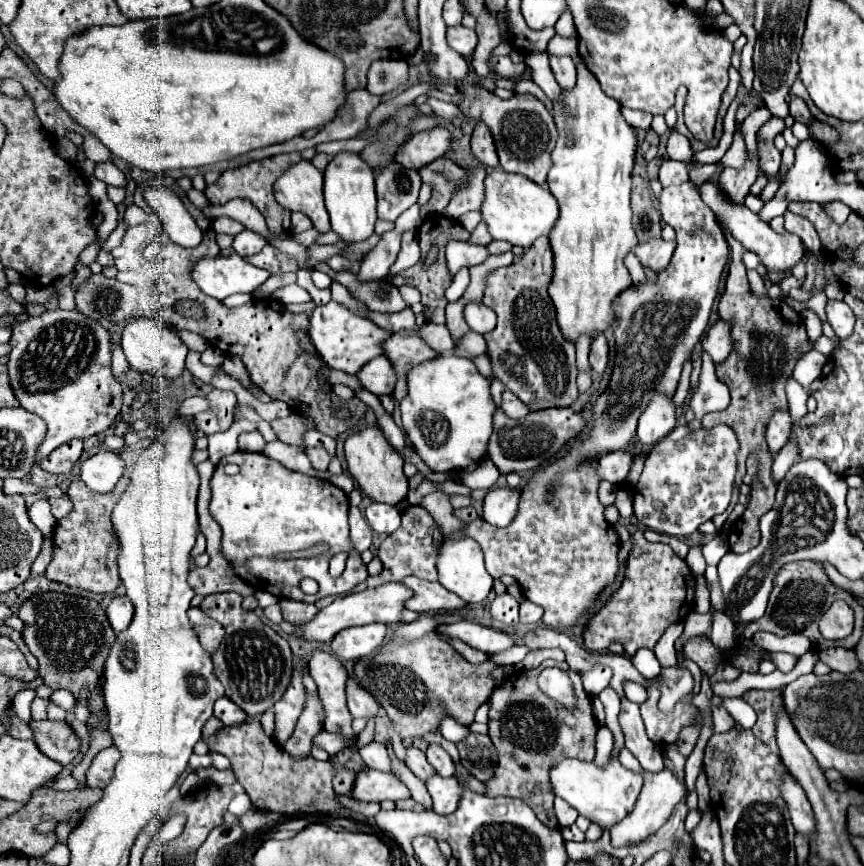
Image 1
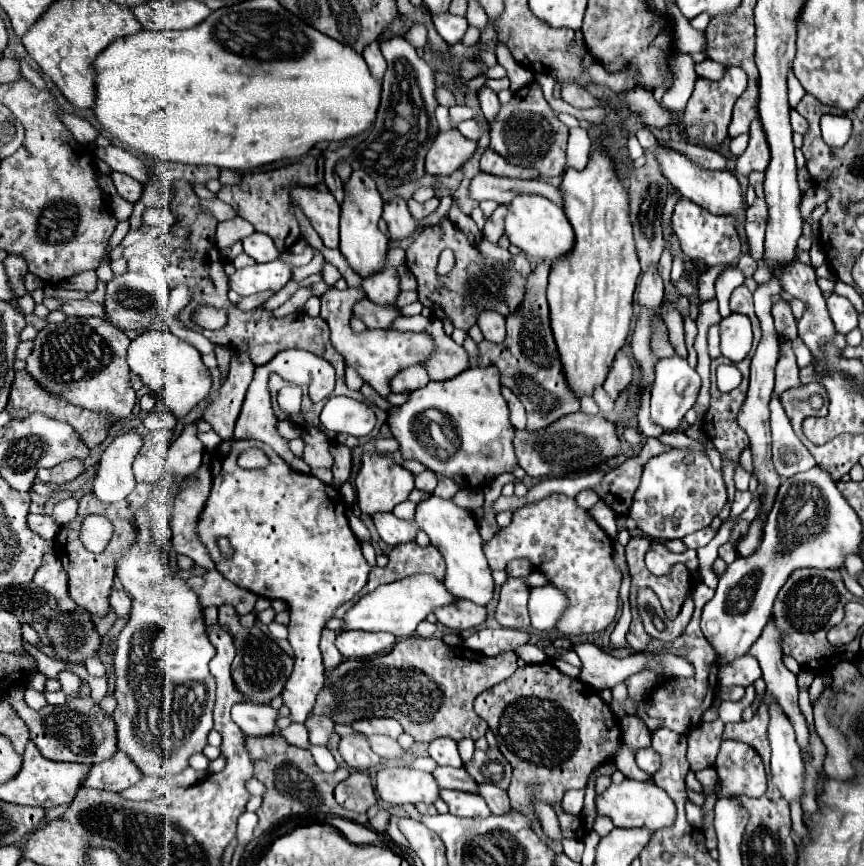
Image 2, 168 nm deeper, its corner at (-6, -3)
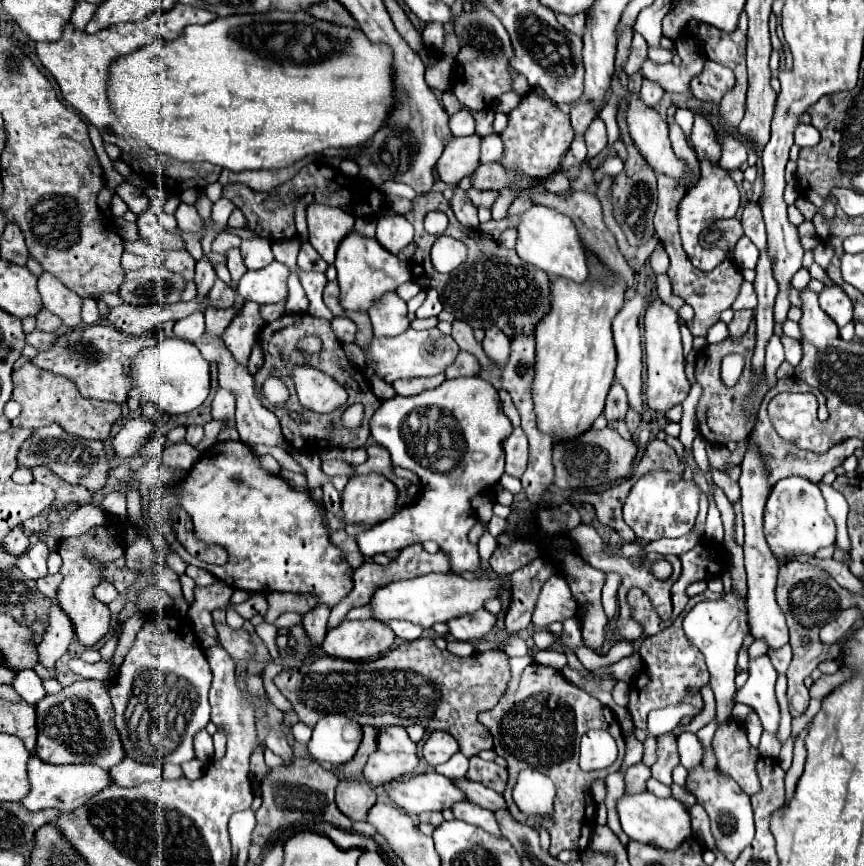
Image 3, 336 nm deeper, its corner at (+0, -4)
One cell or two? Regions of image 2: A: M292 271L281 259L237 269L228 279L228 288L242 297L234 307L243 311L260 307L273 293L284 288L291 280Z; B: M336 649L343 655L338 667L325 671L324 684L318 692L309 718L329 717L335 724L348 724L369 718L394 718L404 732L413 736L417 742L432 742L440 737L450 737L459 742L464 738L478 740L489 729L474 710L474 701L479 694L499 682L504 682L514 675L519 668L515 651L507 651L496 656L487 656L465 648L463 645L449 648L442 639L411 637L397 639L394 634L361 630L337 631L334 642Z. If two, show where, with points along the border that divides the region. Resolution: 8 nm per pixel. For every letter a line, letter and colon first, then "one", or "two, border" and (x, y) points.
A: two, border (272, 293), (268, 291), (264, 293), (258, 292), (242, 297)
B: two, border (398, 640), (389, 652), (343, 659)

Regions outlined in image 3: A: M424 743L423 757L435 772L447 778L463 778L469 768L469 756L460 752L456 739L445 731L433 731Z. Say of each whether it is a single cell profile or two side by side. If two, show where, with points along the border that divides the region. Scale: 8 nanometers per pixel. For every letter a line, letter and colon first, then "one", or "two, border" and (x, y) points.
A: two, border (459, 750), (447, 761), (433, 767)

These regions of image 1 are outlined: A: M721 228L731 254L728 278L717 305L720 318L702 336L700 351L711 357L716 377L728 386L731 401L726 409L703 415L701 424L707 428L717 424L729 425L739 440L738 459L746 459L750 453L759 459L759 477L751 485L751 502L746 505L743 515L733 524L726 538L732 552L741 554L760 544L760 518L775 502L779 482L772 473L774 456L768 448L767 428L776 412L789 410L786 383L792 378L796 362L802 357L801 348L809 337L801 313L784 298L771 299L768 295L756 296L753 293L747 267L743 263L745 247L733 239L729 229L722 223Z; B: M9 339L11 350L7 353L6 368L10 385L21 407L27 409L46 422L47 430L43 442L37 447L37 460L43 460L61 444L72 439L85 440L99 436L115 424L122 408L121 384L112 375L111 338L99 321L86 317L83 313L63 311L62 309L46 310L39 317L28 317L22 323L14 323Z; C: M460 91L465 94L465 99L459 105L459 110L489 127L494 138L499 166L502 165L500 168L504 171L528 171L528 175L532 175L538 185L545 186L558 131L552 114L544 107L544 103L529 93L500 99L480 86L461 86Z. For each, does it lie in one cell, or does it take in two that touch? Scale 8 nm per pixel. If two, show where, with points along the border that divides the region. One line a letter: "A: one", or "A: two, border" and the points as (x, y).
A: two, border (719, 320), (726, 321), (730, 326), (729, 337), (732, 347), (729, 355), (715, 365)
B: one
C: one

